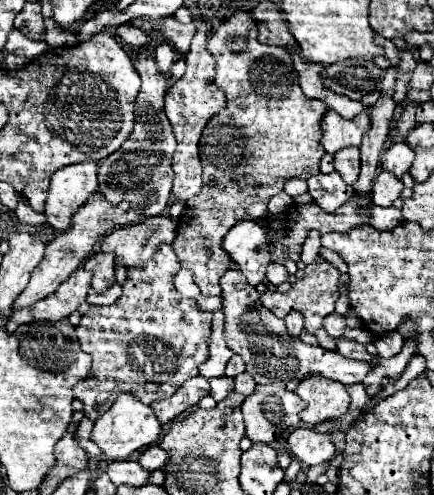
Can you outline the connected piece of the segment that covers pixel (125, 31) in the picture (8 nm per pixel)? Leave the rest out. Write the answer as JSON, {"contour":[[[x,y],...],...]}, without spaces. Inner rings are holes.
{"contour":[[[130,23],[118,25],[116,35],[118,35],[124,43],[128,43],[130,47],[134,47],[134,49],[138,49],[138,47],[150,43],[150,35],[144,35],[138,27],[134,27],[134,25],[130,25]]]}

